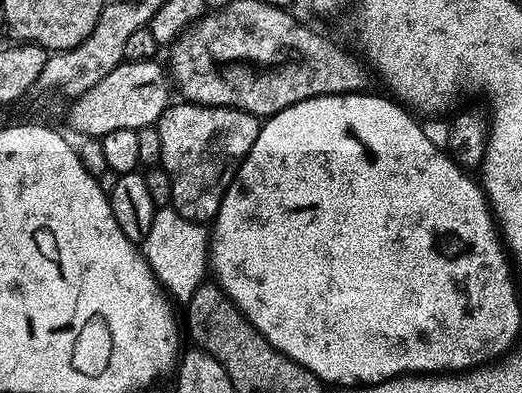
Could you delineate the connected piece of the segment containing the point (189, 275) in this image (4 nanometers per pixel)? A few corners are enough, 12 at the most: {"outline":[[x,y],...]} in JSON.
{"outline":[[158,207],[143,244],[178,304],[206,282],[206,228]]}

